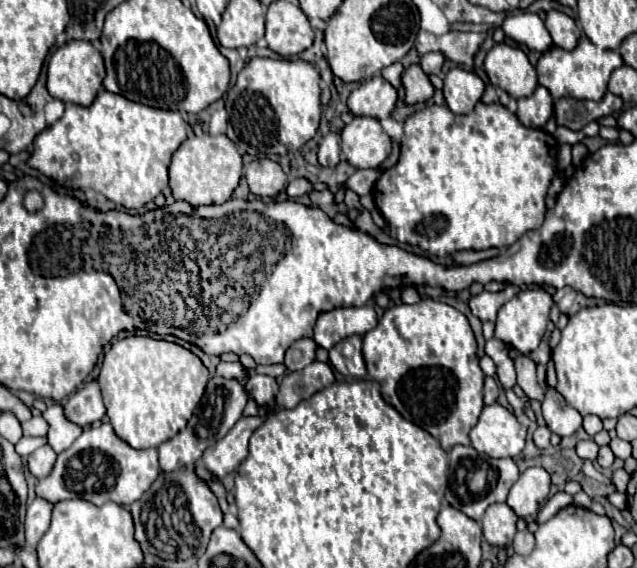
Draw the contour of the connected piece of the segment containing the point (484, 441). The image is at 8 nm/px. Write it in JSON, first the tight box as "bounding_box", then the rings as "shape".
{"bounding_box":[469,403,525,459],"shape":[[[499,403],[487,405],[479,417],[479,423],[471,429],[469,433],[471,437],[471,445],[479,451],[485,453],[489,457],[501,459],[501,457],[517,457],[523,447],[525,447],[525,429],[519,425],[519,421],[515,419],[515,415],[511,411],[507,411],[505,407],[501,407]]]}

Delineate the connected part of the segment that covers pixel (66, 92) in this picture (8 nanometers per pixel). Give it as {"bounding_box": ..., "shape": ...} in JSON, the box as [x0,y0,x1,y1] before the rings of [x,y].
{"bounding_box":[47,41,105,107],"shape":[[[71,41],[55,51],[47,65],[47,91],[51,97],[63,103],[75,103],[89,107],[95,101],[95,95],[103,83],[105,67],[101,53],[89,41]]]}

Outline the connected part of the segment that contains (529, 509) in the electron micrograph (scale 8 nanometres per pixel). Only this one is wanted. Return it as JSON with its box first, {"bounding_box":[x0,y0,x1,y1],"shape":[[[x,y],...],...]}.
{"bounding_box":[507,467,551,519],"shape":[[[531,467],[511,487],[509,497],[507,497],[507,505],[521,519],[533,517],[533,515],[537,515],[541,505],[547,501],[549,487],[551,487],[549,473],[541,467]]]}

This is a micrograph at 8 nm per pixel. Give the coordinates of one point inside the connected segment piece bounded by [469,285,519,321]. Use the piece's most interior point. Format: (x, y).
(485, 305)

